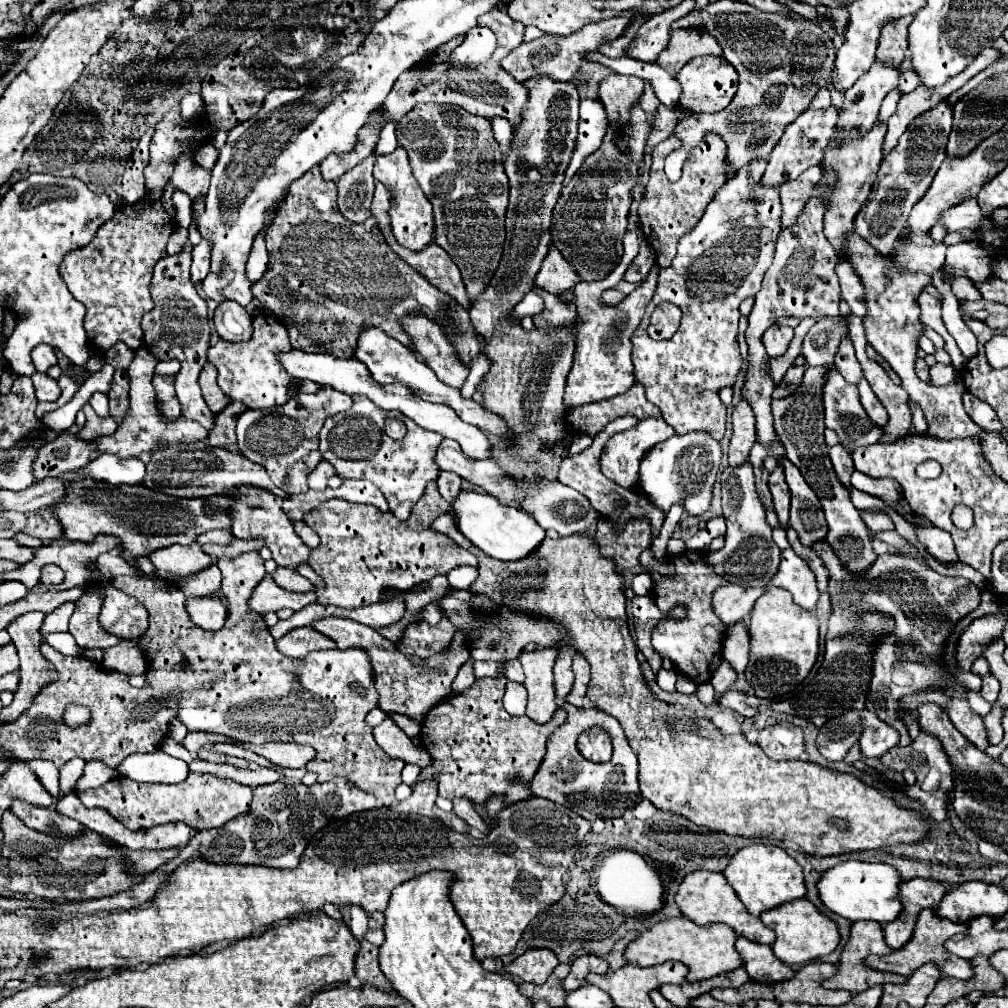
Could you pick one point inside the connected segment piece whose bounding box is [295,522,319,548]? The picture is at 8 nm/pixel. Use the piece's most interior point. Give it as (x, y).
(301, 528)

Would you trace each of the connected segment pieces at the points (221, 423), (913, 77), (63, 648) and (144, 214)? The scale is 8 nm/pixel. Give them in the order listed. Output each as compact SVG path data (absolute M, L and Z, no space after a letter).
M229 402L219 414L215 414L215 426L209 430L211 446L229 446L235 442L235 424L241 412L247 408L241 402Z
M905 70L905 72L901 74L901 78L899 78L899 84L897 84L897 88L899 88L903 94L915 90L917 86L919 86L919 74L917 74L915 70Z
M69 632L67 634L47 634L45 642L51 644L55 650L67 654L67 656L77 656L79 654L79 646Z
M173 108L167 112L167 116L157 124L157 132L151 138L149 150L151 150L151 162L145 168L145 180L147 180L147 188L149 188L149 196L143 198L143 202L137 202L133 206L119 206L115 212L115 218L111 218L111 222L105 222L99 230L97 236L93 238L93 242L89 242L83 248L77 248L73 252L69 252L63 262L61 262L61 278L63 282L69 286L69 292L85 304L87 314L85 314L85 330L87 330L87 338L89 344L95 346L95 352L103 354L109 346L113 346L115 342L125 342L131 350L137 350L141 346L141 316L145 312L149 312L153 308L153 300L149 296L149 282L151 282L151 274L153 274L153 266L157 264L159 258L167 256L165 252L165 244L169 240L169 234L173 232L173 228L177 226L175 220L175 210L171 204L171 192L175 188L189 192L191 198L195 198L197 194L205 194L209 188L209 178L211 174L203 168L195 168L193 166L193 152L203 146L211 136L207 134L207 130L203 128L201 122L185 122L179 116L179 108Z

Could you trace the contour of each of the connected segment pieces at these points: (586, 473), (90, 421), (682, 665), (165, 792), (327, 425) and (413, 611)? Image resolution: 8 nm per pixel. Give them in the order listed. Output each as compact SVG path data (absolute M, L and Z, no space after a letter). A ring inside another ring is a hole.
M621 416L621 418L615 418L611 420L595 438L593 438L593 444L591 448L579 452L577 456L573 458L563 458L563 464L559 468L559 474L561 474L561 484L585 494L591 504L595 506L595 510L599 514L603 514L603 518L607 522L611 522L615 526L615 530L623 530L627 526L627 522L633 522L637 518L647 518L653 528L653 538L659 536L659 528L661 528L661 522L665 518L663 510L659 510L657 506L651 504L649 496L643 492L641 486L633 486L633 488L623 488L619 486L617 482L609 480L603 472L601 472L601 464L599 464L599 458L601 458L601 452L603 452L603 446L607 444L607 440L619 432L625 432L629 428L635 428L637 426L637 418L635 416Z
M85 404L83 410L85 410L85 416L87 416L87 422L75 434L79 440L95 440L99 436L109 436L109 434L113 434L117 430L113 418L99 418L89 404Z
M647 548L639 556L639 566L649 570L649 576L653 580L651 598L655 600L657 608L667 614L675 602L687 606L687 616L683 620L659 620L653 630L653 648L659 652L661 658L669 658L677 672L691 678L697 684L705 684L711 680L715 670L723 662L723 642L727 638L727 624L719 620L719 616L713 612L713 592L719 586L727 586L727 580L721 578L713 566L709 566L705 552L687 550L679 556L665 556L663 560L657 560L653 550Z
M190 771L183 782L169 785L133 782L129 778L113 778L101 788L81 792L79 798L87 808L107 810L129 830L153 828L169 822L185 822L195 830L209 830L209 828L225 826L239 814L247 814L253 792L243 784Z
M355 396L351 410L325 420L319 434L319 452L333 464L341 480L367 480L375 484L387 498L391 514L397 520L407 520L411 508L423 496L425 486L439 474L433 456L443 438L405 420L407 436L403 440L391 440L385 434L385 420L389 416L389 412L379 410L367 398Z
M435 576L435 578L431 578L429 582L423 582L423 584L419 584L419 586L413 586L407 594L405 594L405 602L403 600L381 600L381 602L377 602L377 604L371 604L371 606L363 606L363 608L359 608L359 610L339 610L339 608L335 608L335 606L323 606L323 604L315 604L315 606L307 606L307 608L303 608L303 610L299 610L299 612L295 612L287 622L279 622L275 628L273 628L273 638L277 640L277 650L281 652L281 654L285 654L285 656L291 656L291 658L303 658L303 656L307 656L309 652L313 652L313 650L331 650L331 648L335 648L335 642L337 642L337 648L339 650L349 650L349 648L359 648L361 652L365 652L367 654L367 658L369 658L369 662L371 662L371 666L373 666L373 682L375 682L375 688L377 688L377 692L379 692L379 708L381 710L385 710L385 712L399 712L399 714L395 714L395 716L391 716L393 720L395 720L395 724L411 738L411 736L415 736L415 738L411 738L411 742L415 742L415 744L421 744L421 740L417 738L417 734L419 734L419 730L421 730L421 722L417 722L417 720L423 720L425 718L425 714L427 714L427 710L431 710L437 702L441 702L445 696L449 696L451 694L451 682L453 682L453 692L455 694L461 694L461 692L465 692L473 682L475 682L475 678L479 680L479 678L487 678L487 676L491 676L491 678L499 678L499 676L503 676L503 664L499 664L499 662L473 662L473 674L471 674L471 660L469 660L469 650L467 650L467 638L461 634L461 632L455 632L455 642L451 642L451 646L449 646L449 650L445 650L443 654L437 654L435 658L429 658L427 660L427 666L421 666L421 664L425 664L425 660L423 658L417 658L417 656L407 656L407 658L403 658L403 654L395 648L395 644L393 642L397 642L399 640L399 636L403 634L403 630L407 628L407 624L411 624L411 622L415 622L417 618L417 612L419 612L419 608L423 608L425 604L429 604L425 606L421 612L419 613L418 620L429 623L430 625L437 624L442 618L443 614L441 614L441 610L439 610L439 606L436 603L431 604L431 602L435 602L435 600L439 600L441 596L445 596L447 594L447 590L449 590L449 584L447 584L447 578L445 576ZM385 626L391 626L391 630L379 630L383 636L387 636L387 638L391 638L391 640L387 640L387 638L383 638L377 630L371 630L371 628L385 628Z

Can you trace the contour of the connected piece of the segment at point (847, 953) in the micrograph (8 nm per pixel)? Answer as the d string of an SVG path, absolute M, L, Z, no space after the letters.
M857 921L851 924L851 934L849 934L849 940L841 952L841 958L837 962L837 974L823 980L821 986L823 988L831 988L831 990L849 990L849 992L861 992L861 990L867 990L875 984L887 984L887 982L893 982L893 984L901 984L905 982L907 978L905 976L899 976L899 974L885 974L885 972L875 972L875 970L869 970L867 966L863 966L863 958L867 958L867 954L889 954L891 948L883 942L883 932L881 932L881 924L875 921Z

